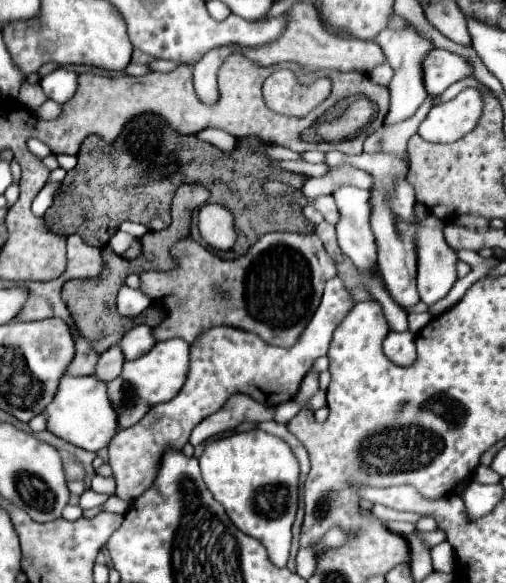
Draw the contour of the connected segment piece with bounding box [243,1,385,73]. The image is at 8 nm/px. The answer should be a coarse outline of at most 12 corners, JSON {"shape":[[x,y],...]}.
{"shape":[[311,3],[289,11],[275,45],[247,47],[257,65],[293,61],[371,73],[385,63],[373,41],[327,33]]}

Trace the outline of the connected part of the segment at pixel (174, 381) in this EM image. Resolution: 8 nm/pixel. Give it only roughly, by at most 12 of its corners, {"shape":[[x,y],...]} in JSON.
{"shape":[[159,341],[107,383],[117,429],[165,403],[187,375],[189,343]]}

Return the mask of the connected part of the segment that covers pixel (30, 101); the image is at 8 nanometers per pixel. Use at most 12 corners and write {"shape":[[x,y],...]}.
{"shape":[[25,81],[17,100],[35,111],[47,101],[39,83]]}

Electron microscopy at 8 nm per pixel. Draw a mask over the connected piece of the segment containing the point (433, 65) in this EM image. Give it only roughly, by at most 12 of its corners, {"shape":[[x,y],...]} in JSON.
{"shape":[[445,49],[423,59],[431,97],[469,75],[471,65]]}

